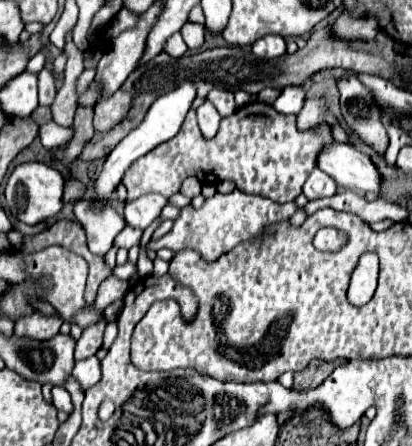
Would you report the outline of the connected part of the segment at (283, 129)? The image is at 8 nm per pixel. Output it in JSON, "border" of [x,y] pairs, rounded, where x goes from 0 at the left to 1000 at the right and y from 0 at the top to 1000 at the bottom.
{"border":[[[631,229],[602,233],[602,238],[583,242],[578,251],[568,251],[563,260],[539,265],[529,300],[515,314],[495,314],[485,300],[485,287],[476,278],[476,251],[461,247],[442,278],[442,291],[403,323],[388,323],[354,350],[335,354],[296,395],[296,413],[311,426],[311,444],[325,448],[325,444],[335,444],[345,435],[364,435],[364,430],[383,430],[383,435],[413,444],[417,435],[427,435],[437,426],[442,408],[456,395],[476,395],[490,413],[524,413],[539,404],[563,404],[573,413],[573,422],[583,422],[587,430],[636,435],[675,457],[694,457],[694,453],[718,448],[718,439],[733,435],[733,417],[738,417],[743,399],[767,377],[772,341],[796,323],[806,323],[806,305],[801,305],[801,287],[791,278],[767,283],[762,291],[748,291],[748,296],[723,296],[718,260],[684,260],[660,238],[631,233]]]}

